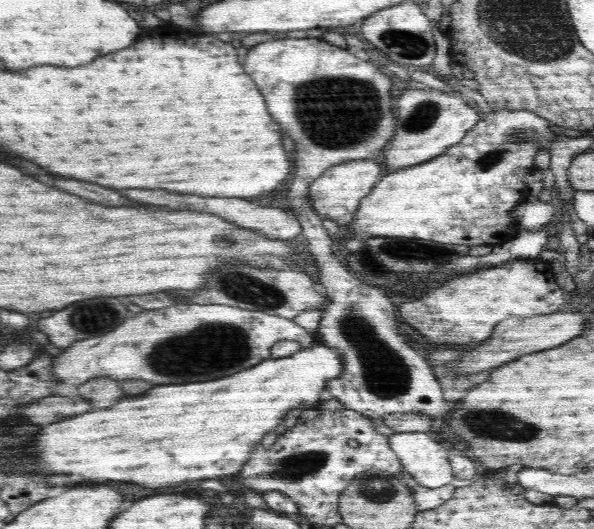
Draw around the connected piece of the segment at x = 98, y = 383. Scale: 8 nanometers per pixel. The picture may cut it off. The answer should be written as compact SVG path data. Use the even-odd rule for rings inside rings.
M97 377L87 381L85 385L79 385L78 395L89 399L93 409L103 409L103 407L113 407L117 399L123 397L123 391L115 379Z

